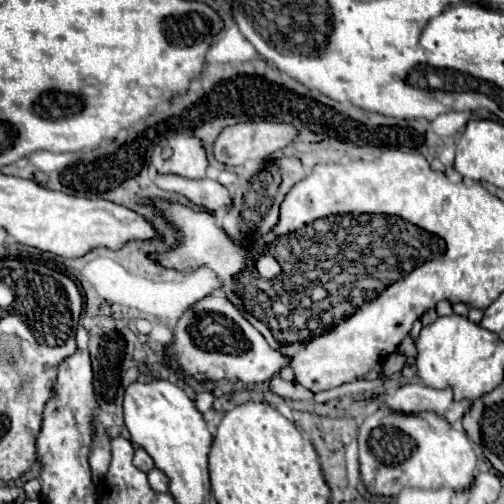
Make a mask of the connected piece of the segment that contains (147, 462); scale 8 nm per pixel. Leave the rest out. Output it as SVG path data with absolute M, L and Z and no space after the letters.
M138 448L134 454L134 466L142 468L142 472L150 472L154 468L154 462L150 460L150 456L146 454L144 448Z

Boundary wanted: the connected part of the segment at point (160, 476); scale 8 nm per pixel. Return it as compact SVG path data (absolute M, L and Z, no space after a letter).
M154 468L154 470L148 474L148 480L150 480L150 486L152 486L156 492L166 492L168 486L170 486L168 476L166 476L162 470L158 470L158 468Z

